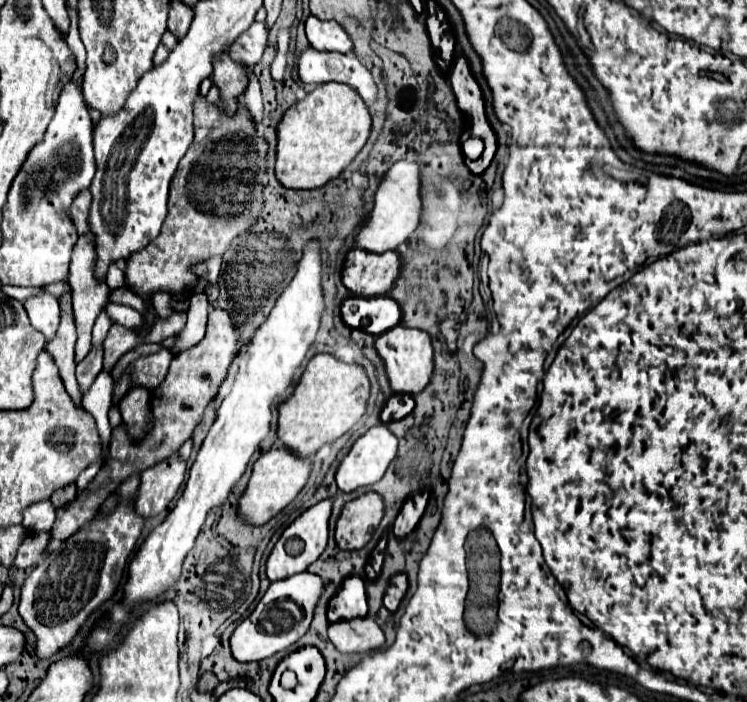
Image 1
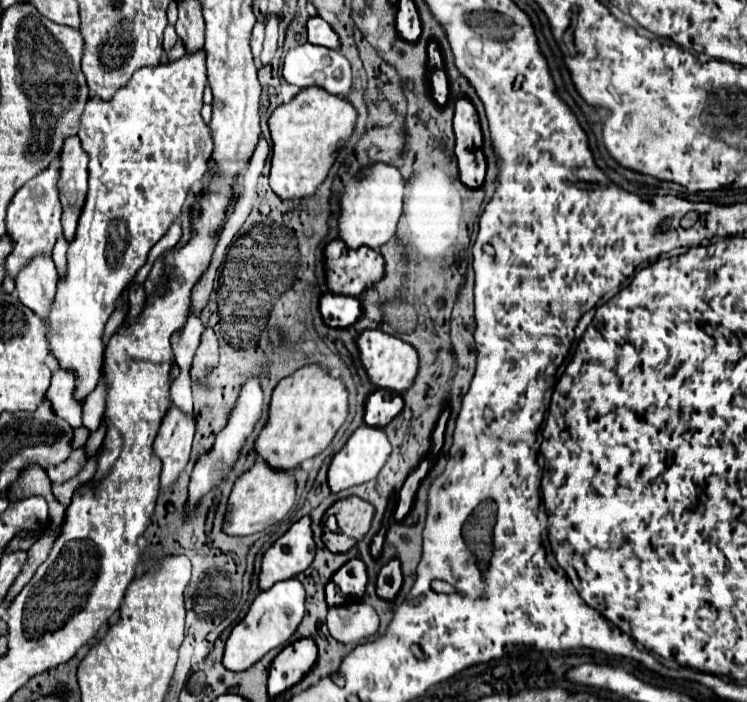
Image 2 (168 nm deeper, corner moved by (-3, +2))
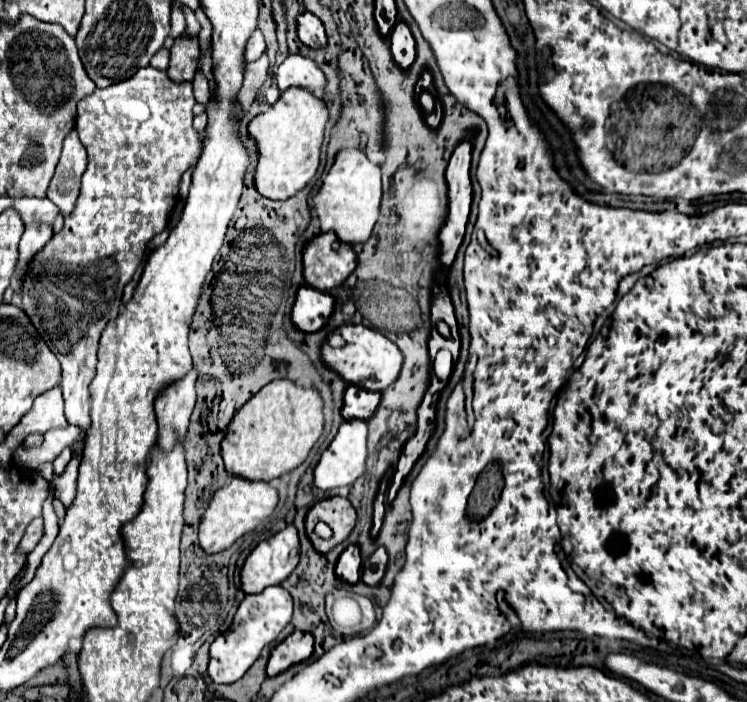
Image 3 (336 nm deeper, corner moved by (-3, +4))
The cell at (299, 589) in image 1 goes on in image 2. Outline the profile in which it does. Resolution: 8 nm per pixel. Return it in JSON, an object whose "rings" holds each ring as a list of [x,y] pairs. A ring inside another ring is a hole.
{"rings":[[[298,578],[276,582],[270,590],[260,592],[248,614],[240,624],[236,624],[228,636],[226,652],[224,652],[224,666],[232,672],[242,672],[256,664],[264,654],[268,654],[272,648],[288,644],[290,636],[296,632],[298,624],[304,618],[304,584]]]}

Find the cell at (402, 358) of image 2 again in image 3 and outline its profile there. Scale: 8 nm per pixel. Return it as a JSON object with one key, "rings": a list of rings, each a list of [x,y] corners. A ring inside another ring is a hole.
{"rings":[[[342,324],[338,328],[338,332],[344,338],[344,346],[330,348],[324,344],[322,362],[330,370],[334,370],[338,376],[342,376],[348,384],[356,384],[366,390],[380,392],[386,386],[390,386],[390,382],[394,382],[394,378],[398,378],[398,368],[402,368],[402,354],[398,350],[398,346],[394,346],[394,342],[390,342],[378,330],[368,328],[364,324]]]}

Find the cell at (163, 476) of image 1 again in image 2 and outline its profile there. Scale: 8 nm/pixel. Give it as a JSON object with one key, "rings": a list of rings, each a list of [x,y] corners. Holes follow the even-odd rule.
{"rings":[[[170,406],[162,418],[160,430],[152,444],[152,454],[162,460],[160,490],[170,488],[184,466],[190,460],[190,448],[194,438],[194,420],[182,414],[176,406]]]}

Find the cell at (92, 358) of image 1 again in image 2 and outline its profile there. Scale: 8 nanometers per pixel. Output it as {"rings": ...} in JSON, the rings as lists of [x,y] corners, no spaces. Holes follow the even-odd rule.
{"rings":[[[129,305],[124,310],[114,311],[108,319],[105,329],[104,336],[102,336],[102,342],[107,345],[111,335],[118,329],[118,327],[124,322],[129,310]]]}

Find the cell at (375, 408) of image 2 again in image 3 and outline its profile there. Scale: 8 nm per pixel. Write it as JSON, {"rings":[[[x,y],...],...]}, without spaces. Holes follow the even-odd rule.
{"rings":[[[348,384],[344,390],[344,404],[342,404],[342,418],[358,418],[358,420],[368,420],[372,418],[374,410],[378,408],[380,394],[374,394],[370,390],[362,390],[360,386]]]}

